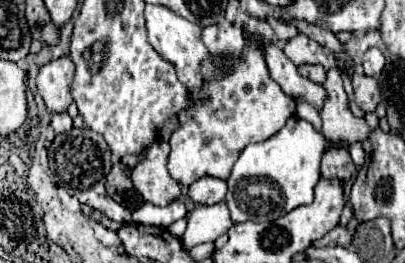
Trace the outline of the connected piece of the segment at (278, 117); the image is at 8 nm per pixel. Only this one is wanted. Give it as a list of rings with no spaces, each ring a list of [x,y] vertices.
[[[233,24],[205,26],[201,32],[201,40],[209,50],[207,64],[203,64],[203,88],[199,88],[199,92],[189,92],[187,108],[175,114],[175,118],[179,120],[179,128],[169,138],[171,152],[167,158],[167,168],[171,176],[185,188],[201,176],[215,176],[227,180],[239,152],[247,144],[271,138],[295,114],[295,98],[287,96],[267,72],[263,44],[255,44],[255,40],[251,40],[251,36],[243,32],[243,28]]]

